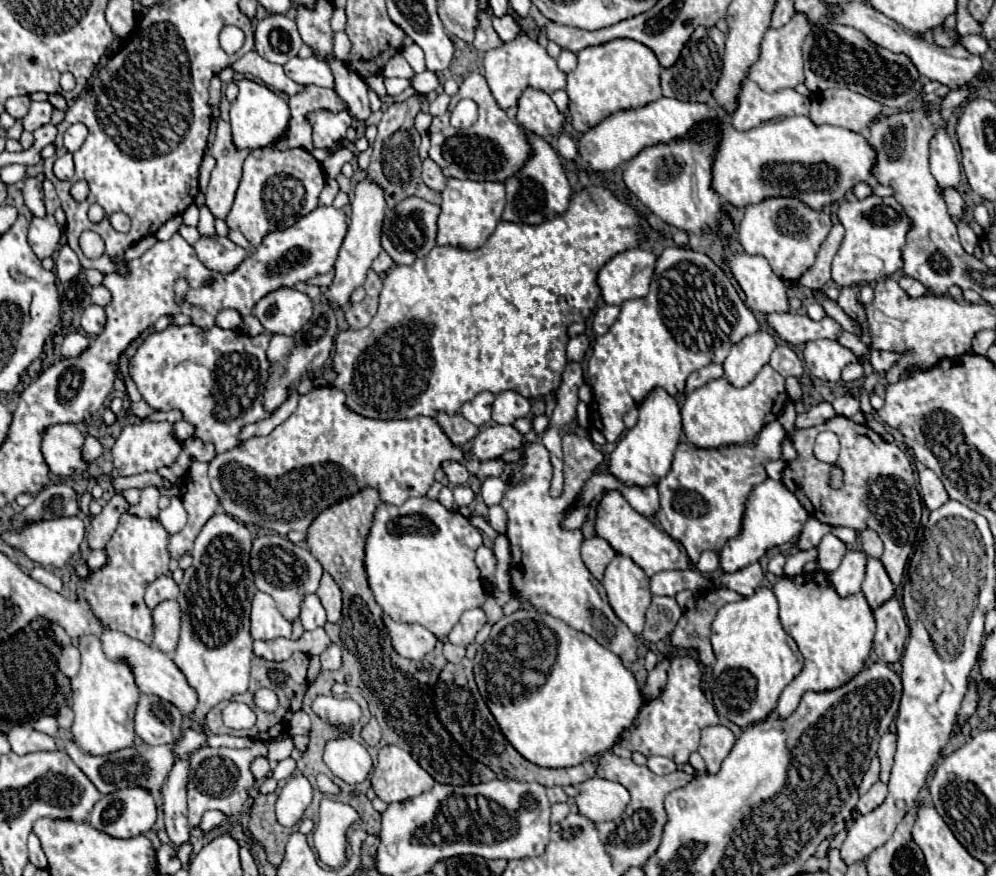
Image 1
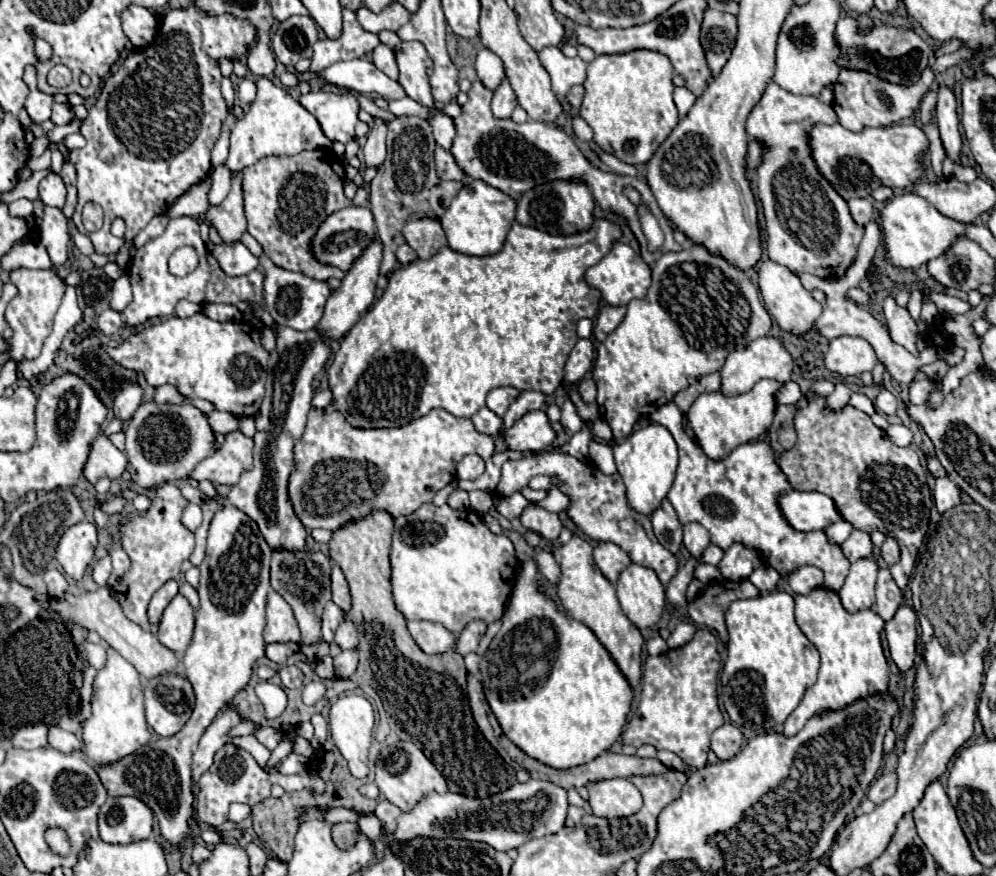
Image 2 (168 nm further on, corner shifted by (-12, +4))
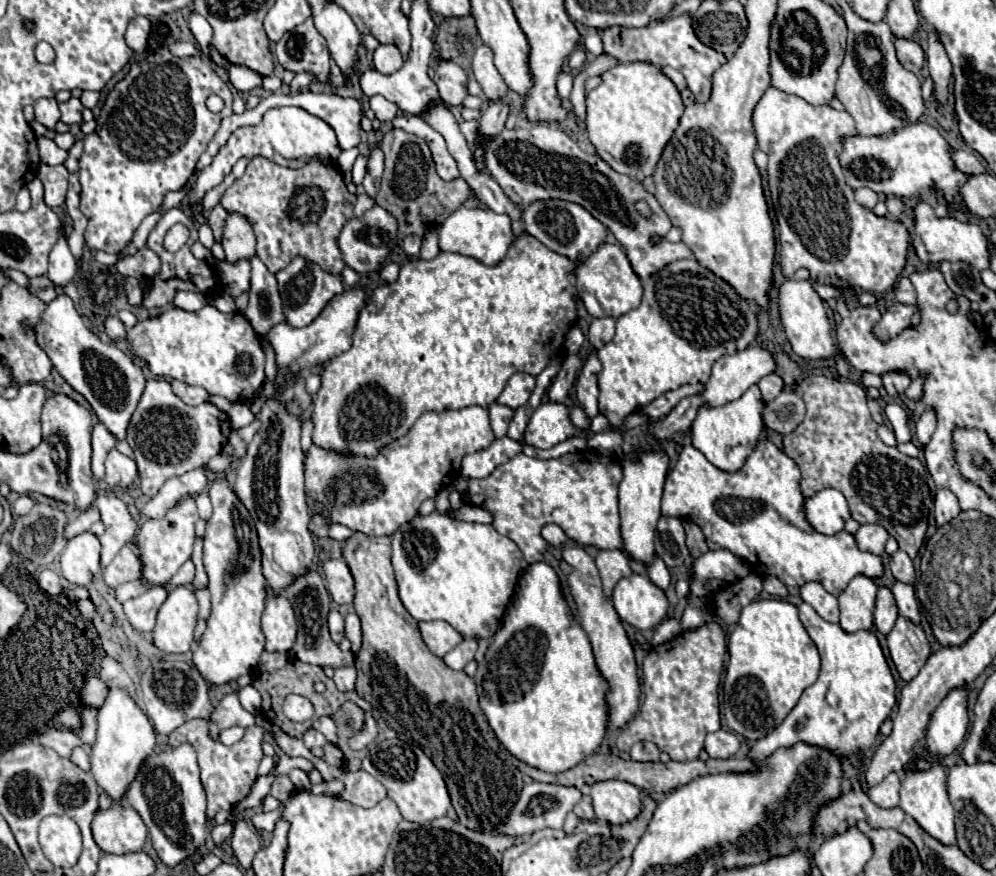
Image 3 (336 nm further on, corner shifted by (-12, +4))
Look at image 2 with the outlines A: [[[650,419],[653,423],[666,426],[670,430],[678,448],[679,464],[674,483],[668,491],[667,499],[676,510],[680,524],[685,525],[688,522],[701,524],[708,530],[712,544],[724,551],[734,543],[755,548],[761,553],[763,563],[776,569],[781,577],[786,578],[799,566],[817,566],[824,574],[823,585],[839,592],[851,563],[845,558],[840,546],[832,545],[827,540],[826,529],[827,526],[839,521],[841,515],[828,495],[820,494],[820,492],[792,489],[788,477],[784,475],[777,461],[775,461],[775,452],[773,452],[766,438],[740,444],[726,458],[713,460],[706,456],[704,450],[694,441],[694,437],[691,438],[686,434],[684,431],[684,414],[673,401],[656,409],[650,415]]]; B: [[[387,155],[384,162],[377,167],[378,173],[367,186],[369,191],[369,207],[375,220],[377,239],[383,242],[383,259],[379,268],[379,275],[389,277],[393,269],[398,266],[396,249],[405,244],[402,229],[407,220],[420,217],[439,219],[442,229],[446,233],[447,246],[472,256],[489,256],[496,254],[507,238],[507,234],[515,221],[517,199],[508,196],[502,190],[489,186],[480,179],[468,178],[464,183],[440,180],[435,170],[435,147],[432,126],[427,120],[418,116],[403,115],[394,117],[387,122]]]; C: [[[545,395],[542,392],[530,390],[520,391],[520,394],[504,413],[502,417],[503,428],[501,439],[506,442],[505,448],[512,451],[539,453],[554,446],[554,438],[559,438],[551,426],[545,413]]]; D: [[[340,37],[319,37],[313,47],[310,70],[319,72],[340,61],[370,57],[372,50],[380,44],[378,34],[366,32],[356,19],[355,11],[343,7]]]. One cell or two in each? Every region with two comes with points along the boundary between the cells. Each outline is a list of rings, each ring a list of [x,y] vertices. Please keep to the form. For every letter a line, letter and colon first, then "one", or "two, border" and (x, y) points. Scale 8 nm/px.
A: two, border (791, 489), (782, 493), (777, 498), (778, 509), (785, 520), (798, 531), (825, 531)
B: two, border (463, 183), (451, 201), (439, 218)
C: two, border (543, 410), (532, 410), (520, 417), (509, 427), (503, 428)
D: one

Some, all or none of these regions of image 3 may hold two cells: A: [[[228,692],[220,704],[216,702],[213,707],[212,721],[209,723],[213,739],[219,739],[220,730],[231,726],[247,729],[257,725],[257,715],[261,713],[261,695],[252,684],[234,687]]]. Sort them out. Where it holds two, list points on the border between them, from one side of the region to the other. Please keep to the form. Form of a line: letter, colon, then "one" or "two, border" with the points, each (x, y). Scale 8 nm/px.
A: two, border (230, 691), (237, 696), (241, 705), (246, 710), (256, 715)

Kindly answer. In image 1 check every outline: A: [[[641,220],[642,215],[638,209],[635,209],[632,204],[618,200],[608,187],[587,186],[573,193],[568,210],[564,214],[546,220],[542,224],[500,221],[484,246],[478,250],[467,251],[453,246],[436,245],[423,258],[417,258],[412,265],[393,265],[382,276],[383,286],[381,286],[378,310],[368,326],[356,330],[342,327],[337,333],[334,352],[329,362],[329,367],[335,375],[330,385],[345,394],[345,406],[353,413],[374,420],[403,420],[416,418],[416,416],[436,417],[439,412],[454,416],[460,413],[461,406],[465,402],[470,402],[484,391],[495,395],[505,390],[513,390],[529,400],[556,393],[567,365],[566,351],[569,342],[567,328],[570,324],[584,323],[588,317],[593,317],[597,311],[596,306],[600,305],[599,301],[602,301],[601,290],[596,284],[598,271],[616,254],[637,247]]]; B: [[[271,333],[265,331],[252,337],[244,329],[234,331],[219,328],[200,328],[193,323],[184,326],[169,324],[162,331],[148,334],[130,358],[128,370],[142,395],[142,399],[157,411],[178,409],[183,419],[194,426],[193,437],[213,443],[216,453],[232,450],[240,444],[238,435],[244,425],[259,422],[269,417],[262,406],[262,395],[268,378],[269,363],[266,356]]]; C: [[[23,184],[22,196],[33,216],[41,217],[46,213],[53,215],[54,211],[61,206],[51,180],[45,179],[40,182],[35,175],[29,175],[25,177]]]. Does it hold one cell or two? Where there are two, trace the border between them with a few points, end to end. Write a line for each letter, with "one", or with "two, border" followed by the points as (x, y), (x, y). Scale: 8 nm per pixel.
A: one
B: one
C: two, border (42, 182), (43, 204), (47, 212)

